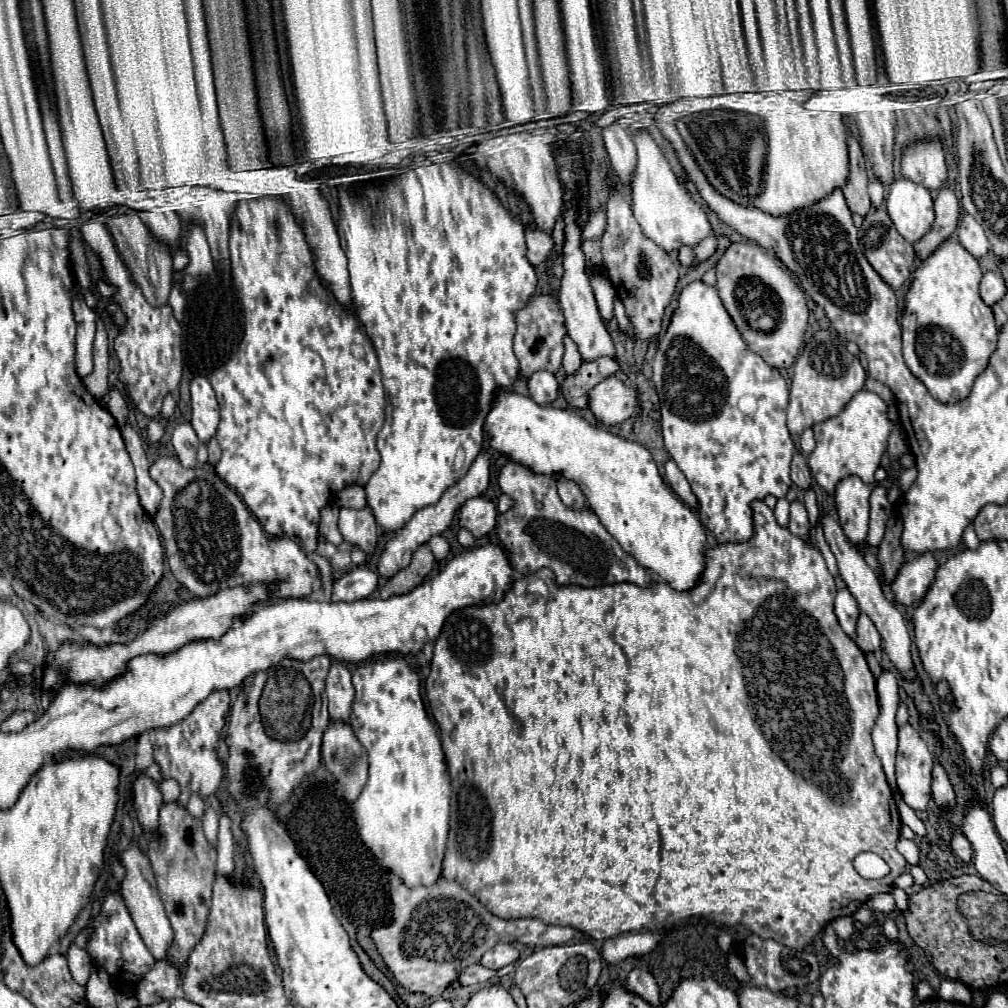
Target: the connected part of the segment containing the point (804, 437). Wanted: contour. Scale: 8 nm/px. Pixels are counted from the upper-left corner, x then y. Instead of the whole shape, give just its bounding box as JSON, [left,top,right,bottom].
[800,429,814,455]

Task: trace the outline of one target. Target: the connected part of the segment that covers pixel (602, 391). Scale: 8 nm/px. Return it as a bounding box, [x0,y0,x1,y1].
[588,375,640,425]

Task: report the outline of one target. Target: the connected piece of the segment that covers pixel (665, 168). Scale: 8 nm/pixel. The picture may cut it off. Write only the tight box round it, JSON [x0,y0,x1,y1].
[632,129,712,253]

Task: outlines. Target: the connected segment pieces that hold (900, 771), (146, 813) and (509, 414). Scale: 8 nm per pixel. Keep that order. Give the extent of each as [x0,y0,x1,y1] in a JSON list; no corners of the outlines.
[[896,725,934,811],[134,775,162,833],[484,387,704,591]]

